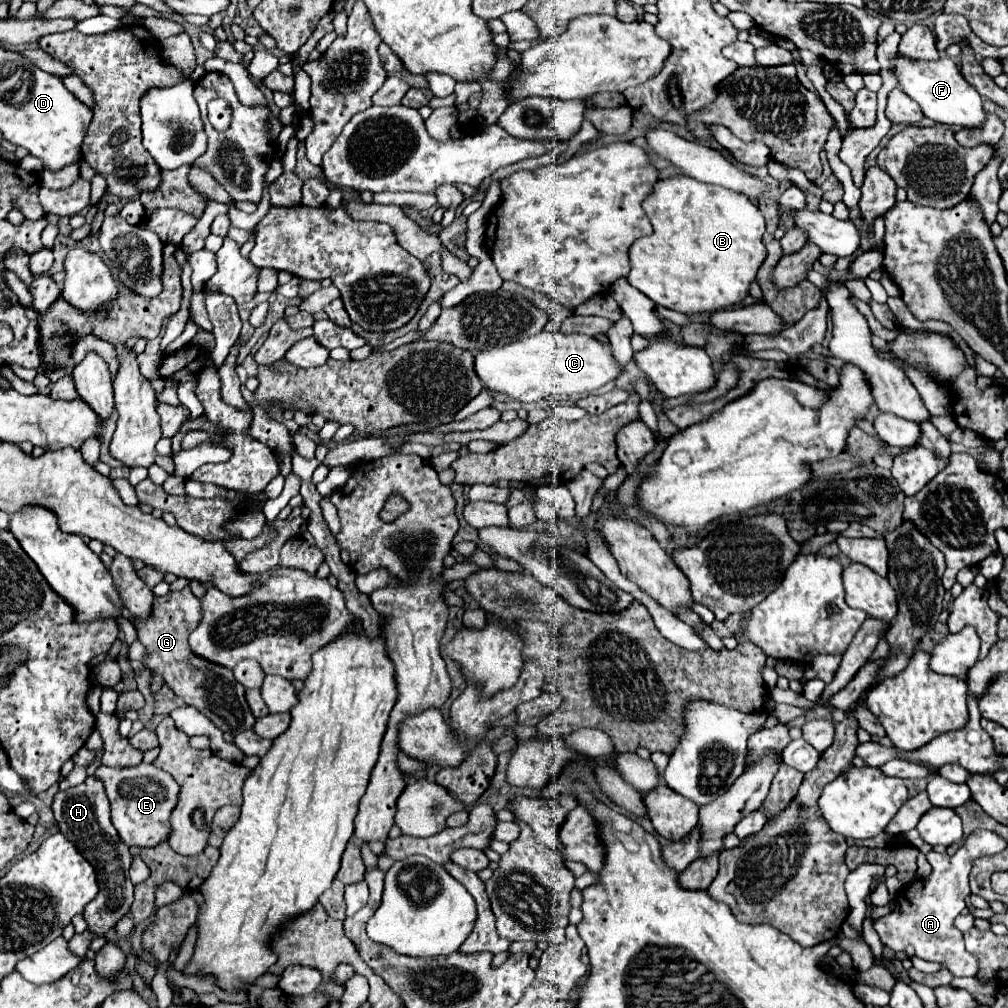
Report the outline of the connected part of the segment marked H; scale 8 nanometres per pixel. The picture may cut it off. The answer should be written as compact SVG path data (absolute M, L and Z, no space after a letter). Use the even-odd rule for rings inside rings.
M89 776L83 784L69 788L65 792L57 792L51 808L55 812L59 830L67 836L67 840L75 844L81 856L85 856L85 860L95 868L99 894L85 906L83 918L87 920L91 932L105 934L123 918L123 914L129 910L133 902L133 884L129 880L131 852L111 824L109 800L105 796L105 788L97 778Z

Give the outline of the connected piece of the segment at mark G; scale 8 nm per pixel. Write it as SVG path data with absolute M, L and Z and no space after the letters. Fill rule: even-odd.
M189 586L181 592L155 596L151 614L147 618L133 618L131 622L137 630L139 642L145 646L145 668L153 676L161 676L165 686L169 686L177 694L177 698L181 698L185 704L195 706L223 732L237 734L253 728L255 716L247 706L245 688L235 680L233 670L193 654L187 644L191 628L199 624L199 598L189 590Z

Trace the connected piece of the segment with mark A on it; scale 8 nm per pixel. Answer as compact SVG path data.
M975 830L967 836L965 844L949 856L929 852L927 860L933 866L933 872L925 880L917 880L919 884L913 884L911 888L905 886L897 894L897 914L887 914L881 916L873 922L877 934L881 936L881 942L893 948L895 952L905 950L907 944L915 948L915 956L929 960L929 962L939 962L945 964L953 976L975 976L979 972L979 960L965 948L963 932L955 928L953 920L961 914L961 910L967 906L965 900L969 896L969 872L973 866L973 860L983 856L983 854L997 854L1007 848L1007 842L991 832L991 830Z

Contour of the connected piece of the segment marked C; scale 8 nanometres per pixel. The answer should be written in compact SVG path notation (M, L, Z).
M547 330L523 338L523 340L515 340L505 344L503 348L495 346L483 352L475 354L475 372L479 376L479 380L483 382L485 388L489 390L497 390L507 394L513 400L519 402L537 402L541 398L547 396L571 396L571 394L591 394L593 390L601 388L603 384L607 384L609 380L615 380L619 376L619 368L611 356L611 348L601 346L595 338L583 336L583 334L569 334L563 336L561 332L551 334Z

